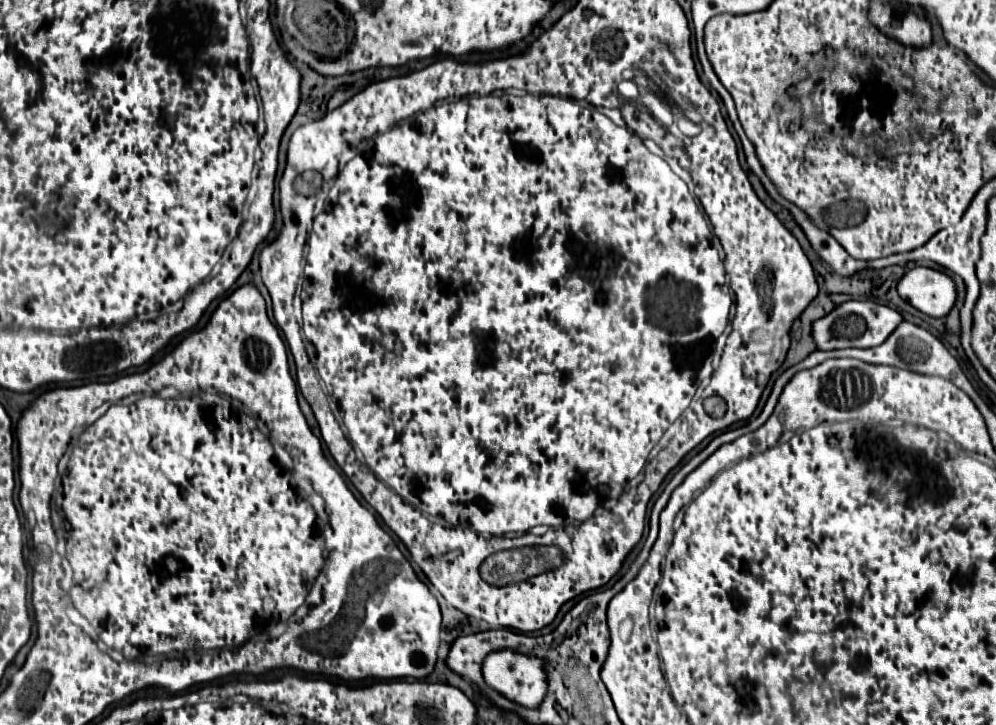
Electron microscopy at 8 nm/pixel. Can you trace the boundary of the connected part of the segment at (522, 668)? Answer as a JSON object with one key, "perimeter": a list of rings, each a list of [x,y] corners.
{"perimeter":[[[497,651],[490,653],[485,659],[485,665],[482,665],[482,674],[485,675],[485,681],[499,691],[501,695],[505,695],[507,699],[525,705],[525,707],[533,707],[539,705],[539,701],[543,701],[543,693],[547,689],[547,681],[545,681],[545,663],[537,657],[531,655],[523,655],[523,653],[515,653],[515,651]]]}

